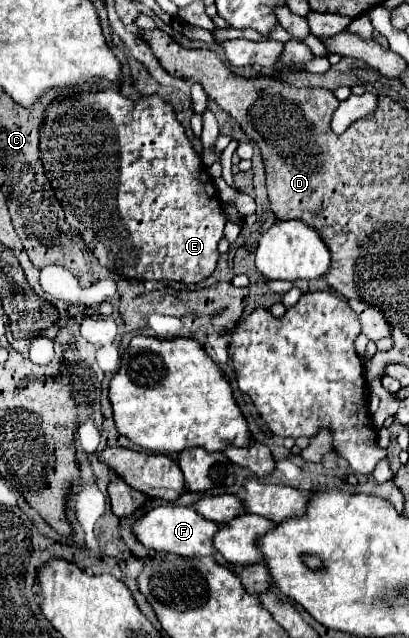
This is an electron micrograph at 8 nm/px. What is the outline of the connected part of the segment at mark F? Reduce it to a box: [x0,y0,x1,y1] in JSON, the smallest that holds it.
[134,505,220,559]

